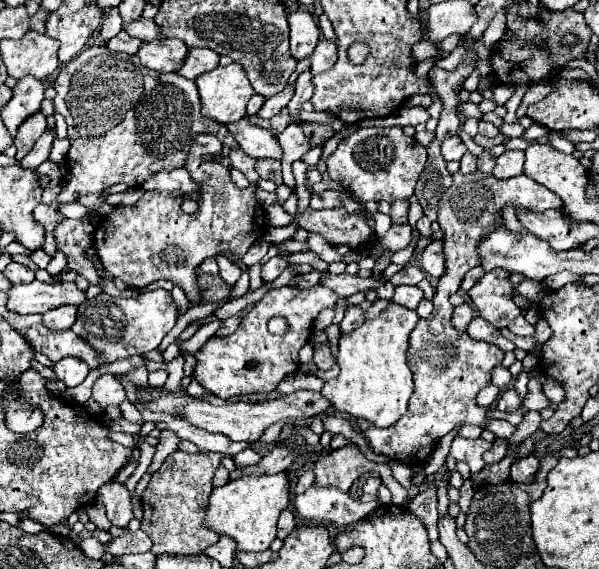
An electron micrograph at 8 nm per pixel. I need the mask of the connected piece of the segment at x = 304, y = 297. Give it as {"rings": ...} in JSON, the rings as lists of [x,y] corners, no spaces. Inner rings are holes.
{"rings":[[[315,285],[311,289],[295,289],[295,287],[281,287],[271,289],[241,321],[239,329],[229,337],[209,337],[201,349],[195,353],[197,365],[193,377],[199,385],[221,397],[229,399],[235,395],[249,395],[249,393],[271,393],[277,389],[279,381],[299,367],[299,351],[309,341],[313,333],[313,321],[317,315],[333,307],[339,295],[323,285]],[[271,317],[283,317],[289,323],[289,331],[285,335],[273,335],[267,329]]]}

